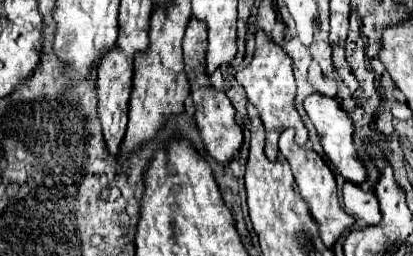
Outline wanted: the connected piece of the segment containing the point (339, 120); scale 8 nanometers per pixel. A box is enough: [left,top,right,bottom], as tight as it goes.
[303,93,367,183]

